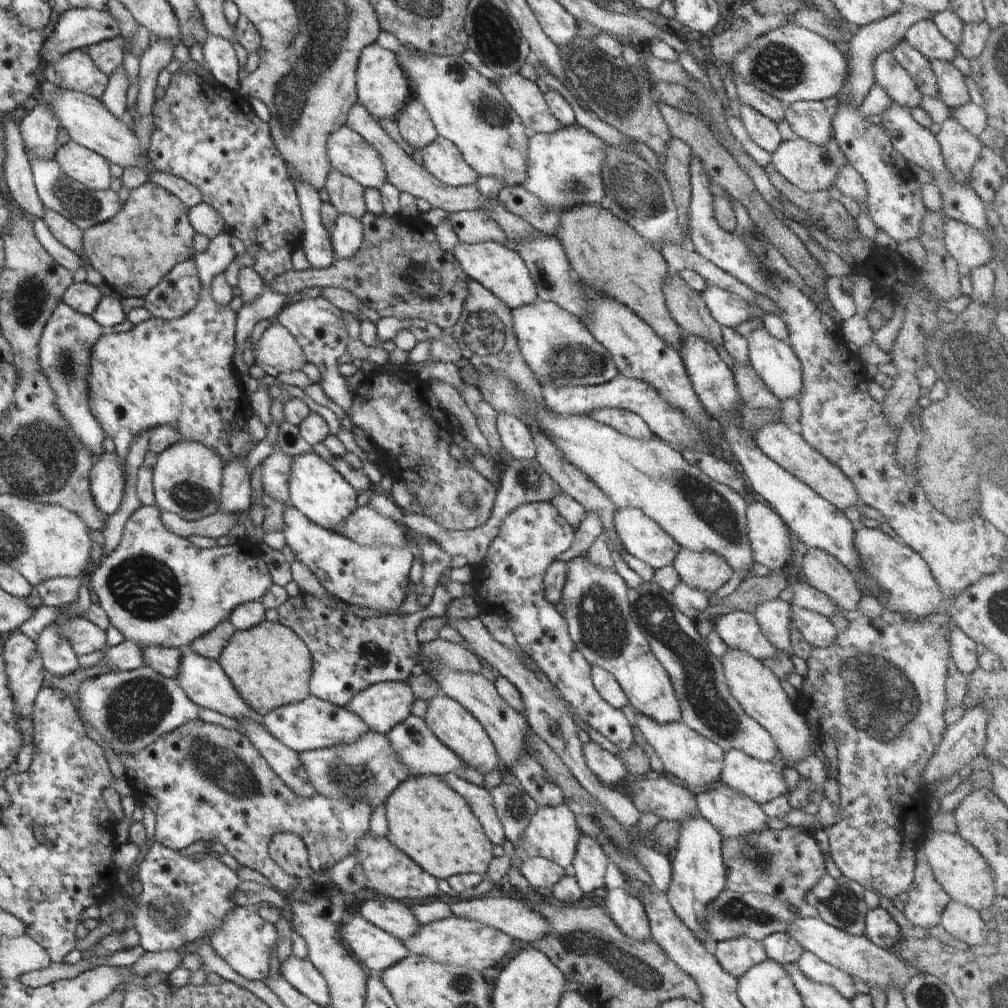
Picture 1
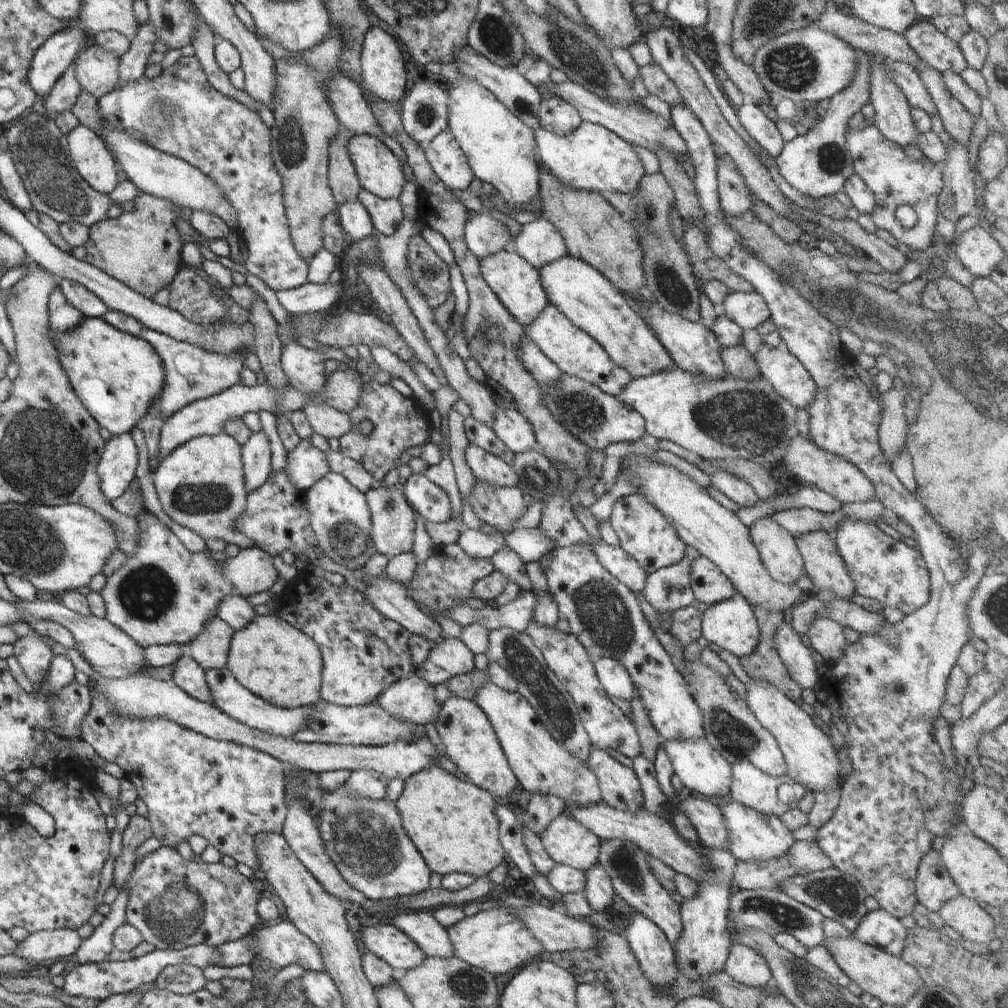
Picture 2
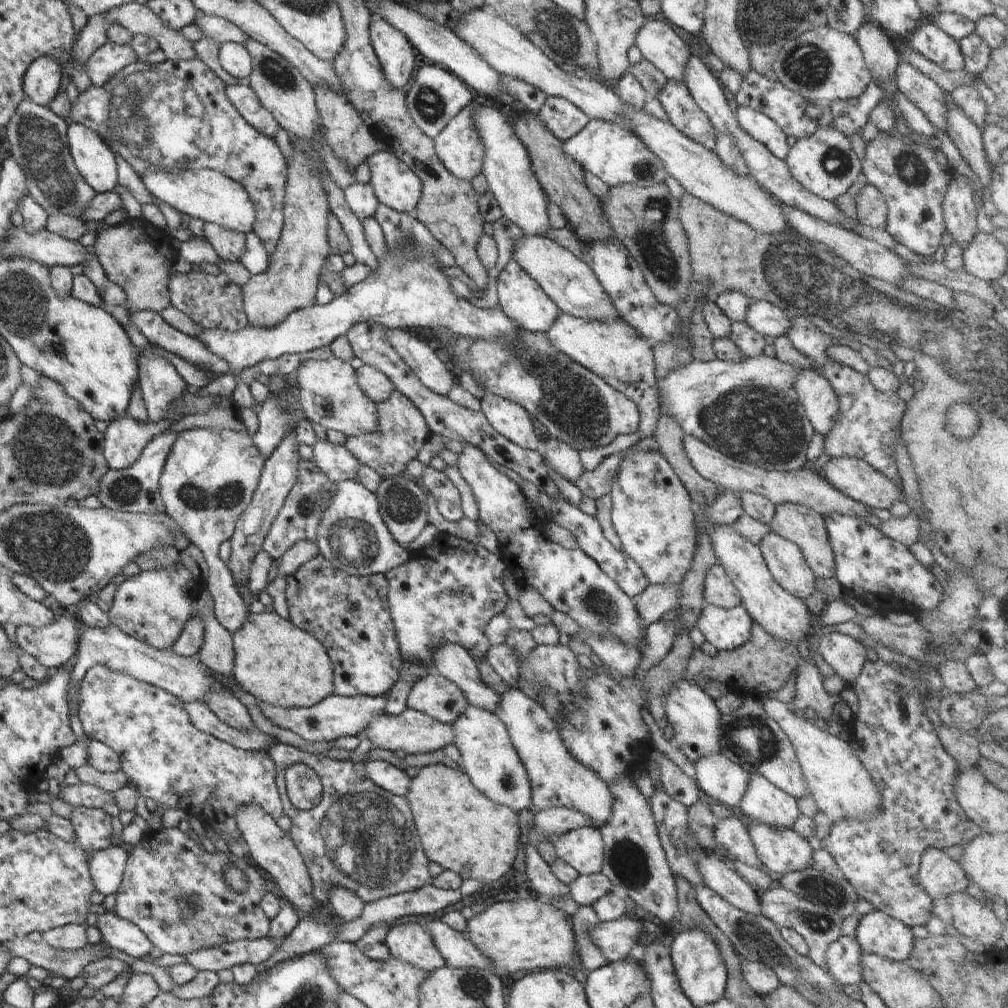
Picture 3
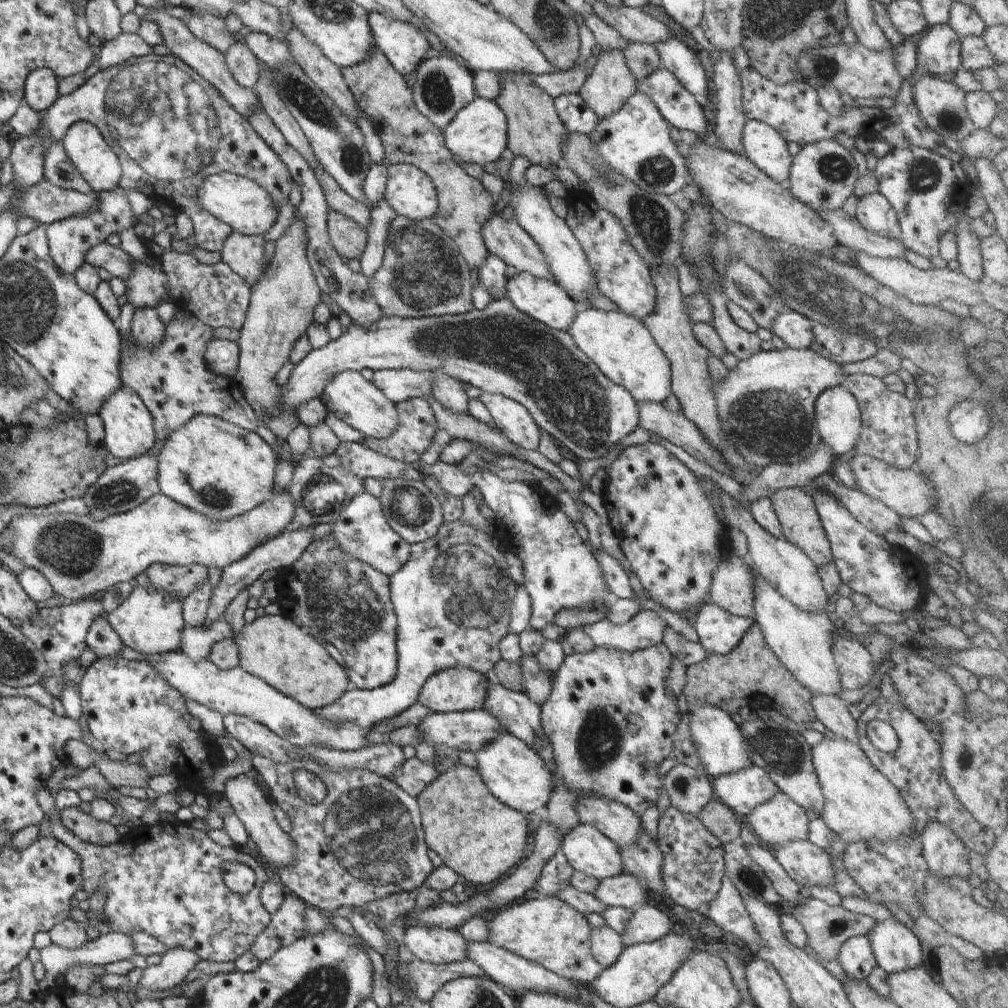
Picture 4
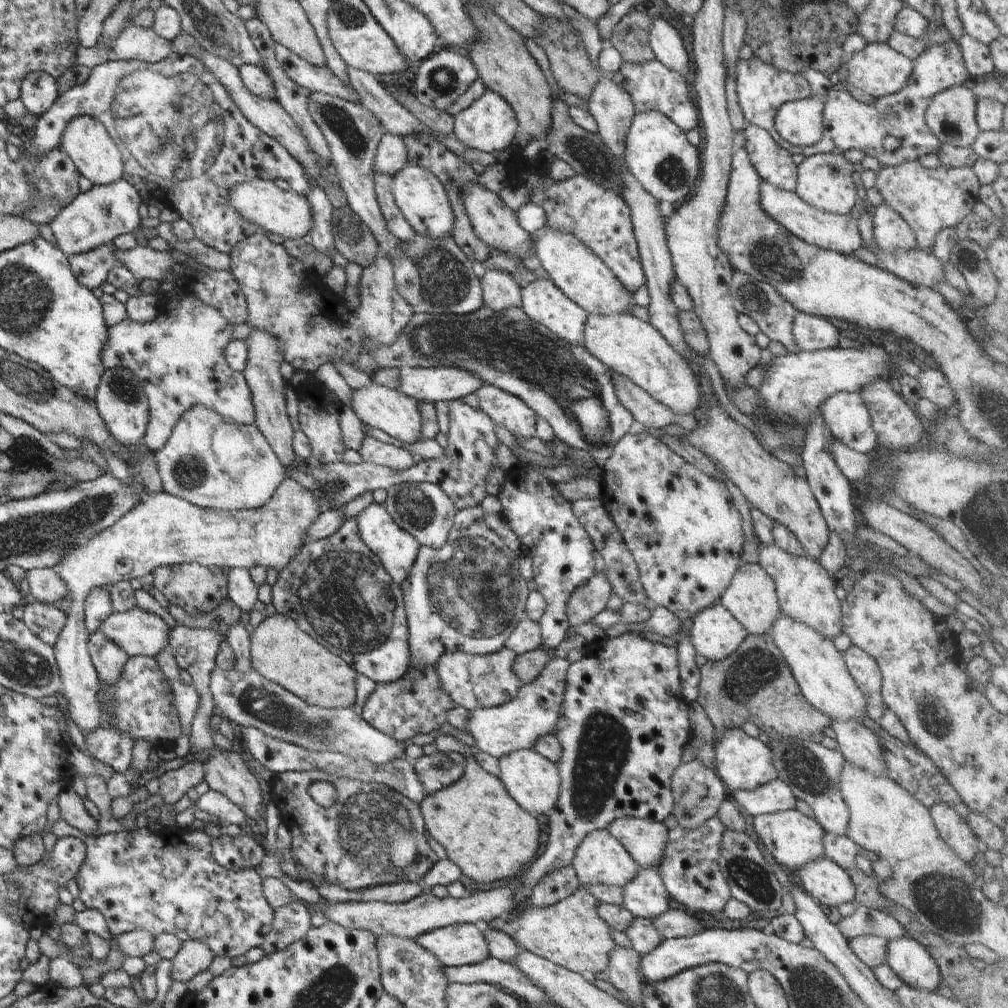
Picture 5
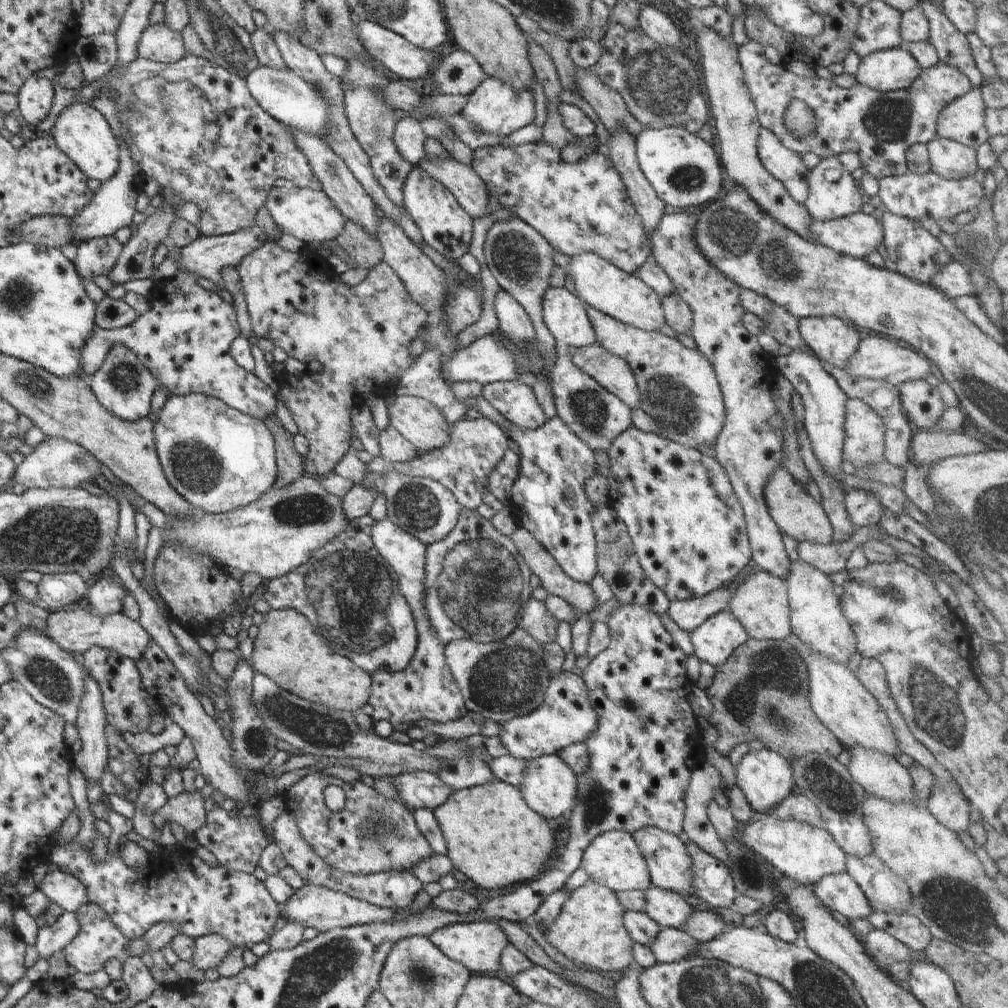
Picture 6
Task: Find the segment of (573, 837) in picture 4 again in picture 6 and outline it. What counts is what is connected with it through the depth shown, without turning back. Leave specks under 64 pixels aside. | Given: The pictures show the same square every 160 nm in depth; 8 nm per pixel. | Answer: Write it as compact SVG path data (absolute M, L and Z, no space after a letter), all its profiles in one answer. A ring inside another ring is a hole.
M610 830L598 835L586 847L581 866L569 876L563 889L572 892L588 881L601 884L615 893L618 891L646 891L653 885L646 861L631 833Z

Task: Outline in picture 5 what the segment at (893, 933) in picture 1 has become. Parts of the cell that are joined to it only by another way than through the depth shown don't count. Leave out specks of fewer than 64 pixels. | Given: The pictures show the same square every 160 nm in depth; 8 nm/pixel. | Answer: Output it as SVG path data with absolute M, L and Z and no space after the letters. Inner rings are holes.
M910 936L888 941L887 964L908 985L938 993L943 978L931 954Z

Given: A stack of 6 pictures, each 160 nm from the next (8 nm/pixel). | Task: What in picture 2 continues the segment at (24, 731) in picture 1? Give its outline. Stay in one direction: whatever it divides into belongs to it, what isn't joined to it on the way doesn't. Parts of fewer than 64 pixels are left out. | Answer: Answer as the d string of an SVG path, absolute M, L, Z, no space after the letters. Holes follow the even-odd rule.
M38 634L18 637L14 646L14 656L21 664L33 686L39 685L49 671L52 653L48 643Z

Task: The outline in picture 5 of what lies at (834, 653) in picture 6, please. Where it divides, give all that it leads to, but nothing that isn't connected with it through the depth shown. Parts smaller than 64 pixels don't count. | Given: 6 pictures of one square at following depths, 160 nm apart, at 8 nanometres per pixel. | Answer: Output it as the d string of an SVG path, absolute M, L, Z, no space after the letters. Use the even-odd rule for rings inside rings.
M760 542L758 564L773 578L781 612L812 630L818 631L825 639L832 641L842 633L841 600L834 591L837 580L818 562L810 557L797 557L788 554L778 545Z

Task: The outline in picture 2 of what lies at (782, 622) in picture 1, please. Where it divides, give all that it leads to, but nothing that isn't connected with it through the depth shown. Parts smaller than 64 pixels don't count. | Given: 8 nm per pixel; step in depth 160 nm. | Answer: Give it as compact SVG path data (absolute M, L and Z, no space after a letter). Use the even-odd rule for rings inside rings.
M786 620L777 630L774 642L786 670L801 686L803 693L809 695L816 683L819 682L819 675L816 671L817 664L812 658L806 640Z

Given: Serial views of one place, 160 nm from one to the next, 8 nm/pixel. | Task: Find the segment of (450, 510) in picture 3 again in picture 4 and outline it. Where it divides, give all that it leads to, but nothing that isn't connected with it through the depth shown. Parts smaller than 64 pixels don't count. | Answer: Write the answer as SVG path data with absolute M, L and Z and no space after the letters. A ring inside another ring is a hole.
M437 461L429 471L438 480L440 488L458 500L462 500L472 487L478 488L482 494L484 503L494 514L494 536L500 544L498 550L513 552L522 562L522 586L526 588L532 604L531 627L541 632L560 610L572 608L596 608L608 618L615 597L606 585L606 572L586 550L575 526L558 508L556 498L541 493L528 483L502 480L489 470L470 474L458 469L458 466Z

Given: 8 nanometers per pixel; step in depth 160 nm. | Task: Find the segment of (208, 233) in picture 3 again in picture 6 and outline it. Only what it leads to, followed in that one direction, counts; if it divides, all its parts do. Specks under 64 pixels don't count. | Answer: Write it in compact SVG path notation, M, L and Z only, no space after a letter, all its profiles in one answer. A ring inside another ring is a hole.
M268 240L265 243L262 243L254 252L251 252L249 255L246 255L236 266L238 274L240 275L240 280L242 281L242 286L244 287L244 296L247 304L248 312L250 313L251 325L254 334L254 341L260 338L267 338L272 340L276 347L282 348L286 354L300 362L304 362L308 365L312 360L320 362L324 366L322 372L313 372L312 374L302 374L302 376L295 376L288 372L283 372L280 375L276 376L276 380L279 384L278 391L276 394L280 394L280 399L286 404L288 412L292 415L292 420L298 426L298 432L302 436L306 437L309 449L308 454L303 459L303 467L309 476L312 478L321 479L325 476L333 474L335 466L343 459L343 456L347 453L349 446L351 445L352 430L353 427L350 421L350 412L354 408L354 396L362 391L371 392L380 397L384 397L388 387L391 386L391 381L393 378L399 378L399 376L408 370L411 367L413 362L416 362L418 357L415 357L410 353L408 347L410 342L414 340L414 337L417 336L417 332L420 330L420 327L431 320L429 314L422 310L421 306L418 306L417 303L413 301L413 298L410 298L410 295L407 293L406 287L400 277L390 268L390 265L386 261L382 261L379 265L376 265L374 268L371 268L368 273L367 278L363 283L360 283L356 287L348 286L341 282L339 275L336 276L334 272L328 272L326 268L326 276L324 275L324 266L318 262L312 262L306 254L293 253L287 251L279 246L277 246L274 240Z

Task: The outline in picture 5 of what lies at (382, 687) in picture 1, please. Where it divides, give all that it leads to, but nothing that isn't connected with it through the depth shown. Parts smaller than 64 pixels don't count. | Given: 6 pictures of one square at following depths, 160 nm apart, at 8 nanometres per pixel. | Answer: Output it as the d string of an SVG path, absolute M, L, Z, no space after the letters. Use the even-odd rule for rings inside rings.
M502 647L498 652L487 655L473 655L456 651L441 654L435 669L438 673L443 691L446 691L456 706L464 706L468 710L489 709L499 707L517 697L520 687L523 685L513 667L517 662L517 654L514 651Z

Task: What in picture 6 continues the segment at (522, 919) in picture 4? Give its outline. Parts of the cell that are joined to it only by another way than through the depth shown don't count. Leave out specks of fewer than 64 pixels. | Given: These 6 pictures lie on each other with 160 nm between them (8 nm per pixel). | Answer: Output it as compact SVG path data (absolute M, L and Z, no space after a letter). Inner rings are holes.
M588 881L570 892L563 902L561 913L553 920L549 928L544 931L545 938L558 952L569 960L576 960L580 964L592 966L594 970L605 973L607 970L620 972L635 963L633 944L635 943L627 933L623 916L627 910L618 902L616 893L594 881Z

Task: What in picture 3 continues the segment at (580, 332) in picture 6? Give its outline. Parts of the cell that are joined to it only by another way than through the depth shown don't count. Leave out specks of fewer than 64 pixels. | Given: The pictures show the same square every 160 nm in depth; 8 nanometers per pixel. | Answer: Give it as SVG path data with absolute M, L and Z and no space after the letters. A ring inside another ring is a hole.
M514 260L500 272L498 284L498 307L510 320L519 326L535 333L546 333L559 318L561 311L558 306L542 291L542 288L530 278L530 275Z

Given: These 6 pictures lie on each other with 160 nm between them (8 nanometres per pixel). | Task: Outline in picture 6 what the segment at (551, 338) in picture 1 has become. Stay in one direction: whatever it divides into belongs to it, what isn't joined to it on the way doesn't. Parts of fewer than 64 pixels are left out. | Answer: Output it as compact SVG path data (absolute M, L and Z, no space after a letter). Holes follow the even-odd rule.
M584 302L582 304L591 320L597 342L608 352L623 358L630 366L638 390L642 392L642 410L651 416L657 428L662 432L659 436L689 449L700 449L704 446L713 447L726 422L727 412L714 367L700 349L690 349L682 345L677 338L668 337L660 331L645 331L624 324L622 321L617 321L596 310L593 306Z

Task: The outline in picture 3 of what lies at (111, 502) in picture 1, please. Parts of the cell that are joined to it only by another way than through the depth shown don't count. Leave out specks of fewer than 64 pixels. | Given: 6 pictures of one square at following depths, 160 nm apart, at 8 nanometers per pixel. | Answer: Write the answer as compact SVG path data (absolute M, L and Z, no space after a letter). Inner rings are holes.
M128 411L125 416L112 420L106 428L103 443L103 456L109 469L123 470L134 465L150 440L163 434L170 426L167 419L138 422Z

